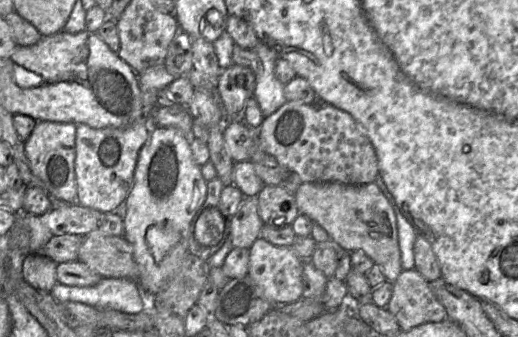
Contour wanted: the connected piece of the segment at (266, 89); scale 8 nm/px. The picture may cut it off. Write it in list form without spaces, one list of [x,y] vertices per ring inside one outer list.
[[[262,42],[245,49],[234,43],[232,63],[250,68],[255,74],[254,98],[266,118],[278,110],[286,101],[284,84],[275,76],[277,53]]]

